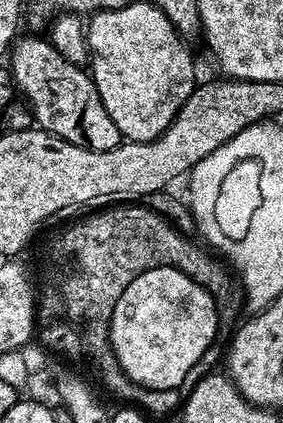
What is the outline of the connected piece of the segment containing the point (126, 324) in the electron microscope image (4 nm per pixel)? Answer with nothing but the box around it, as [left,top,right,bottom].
[108,267,221,390]

